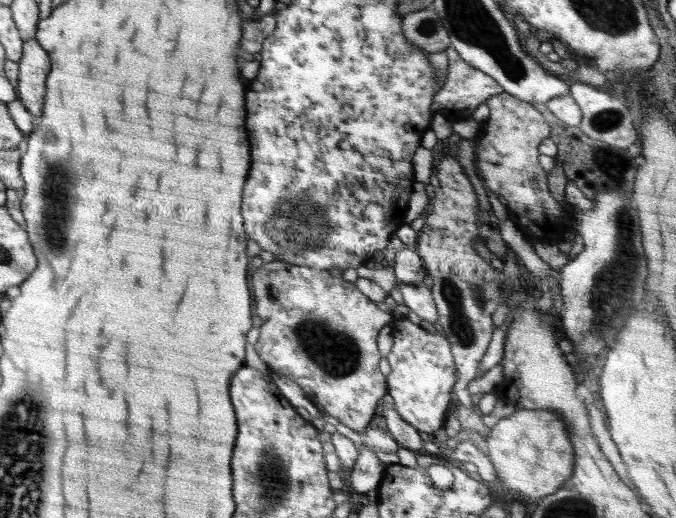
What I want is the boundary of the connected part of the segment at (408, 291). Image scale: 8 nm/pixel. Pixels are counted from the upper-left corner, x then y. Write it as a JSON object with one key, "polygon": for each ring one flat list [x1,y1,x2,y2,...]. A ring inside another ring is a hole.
{"polygon":[[397,283,403,304,420,317,424,324,438,322,435,303,430,290,423,283]]}

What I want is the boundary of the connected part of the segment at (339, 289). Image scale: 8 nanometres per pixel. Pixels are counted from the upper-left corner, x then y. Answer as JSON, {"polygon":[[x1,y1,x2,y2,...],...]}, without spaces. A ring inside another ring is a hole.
{"polygon":[[282,259,264,263,252,274,252,292,254,292,254,298,256,298,256,316,266,320,266,322,260,326,260,338,258,338,258,342,256,342,254,348,256,348,258,356,266,362,270,371,276,370,276,372,284,376,292,376,296,384,300,384,306,392,314,394,314,403,322,410,323,414,334,416,334,418,337,418,342,424,345,424,348,428,356,432,366,432,366,427,370,423,370,420,372,420,376,406,378,406,378,400,385,394,388,394,387,377,382,374,378,366,382,355,380,355,378,351,376,338,380,329,395,319,394,315,390,312,380,310,376,303,370,301,364,293,356,288,355,283,344,280,342,277,334,277,330,275,328,270,316,270,312,267,296,266]]}

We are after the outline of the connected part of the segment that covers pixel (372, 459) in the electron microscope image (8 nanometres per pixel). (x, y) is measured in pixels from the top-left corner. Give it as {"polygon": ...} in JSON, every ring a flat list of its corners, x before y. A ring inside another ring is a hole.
{"polygon":[[366,445,358,447,359,455,350,472,350,486,358,494,366,494,369,490,376,489,382,480,382,462,376,457,376,452]]}

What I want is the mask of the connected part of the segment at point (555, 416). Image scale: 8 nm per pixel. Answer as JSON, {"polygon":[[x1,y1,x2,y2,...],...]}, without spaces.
{"polygon":[[520,409,492,427,485,441,487,456,505,490,518,490,528,498,554,494,572,476,574,454,560,414,550,409]]}

